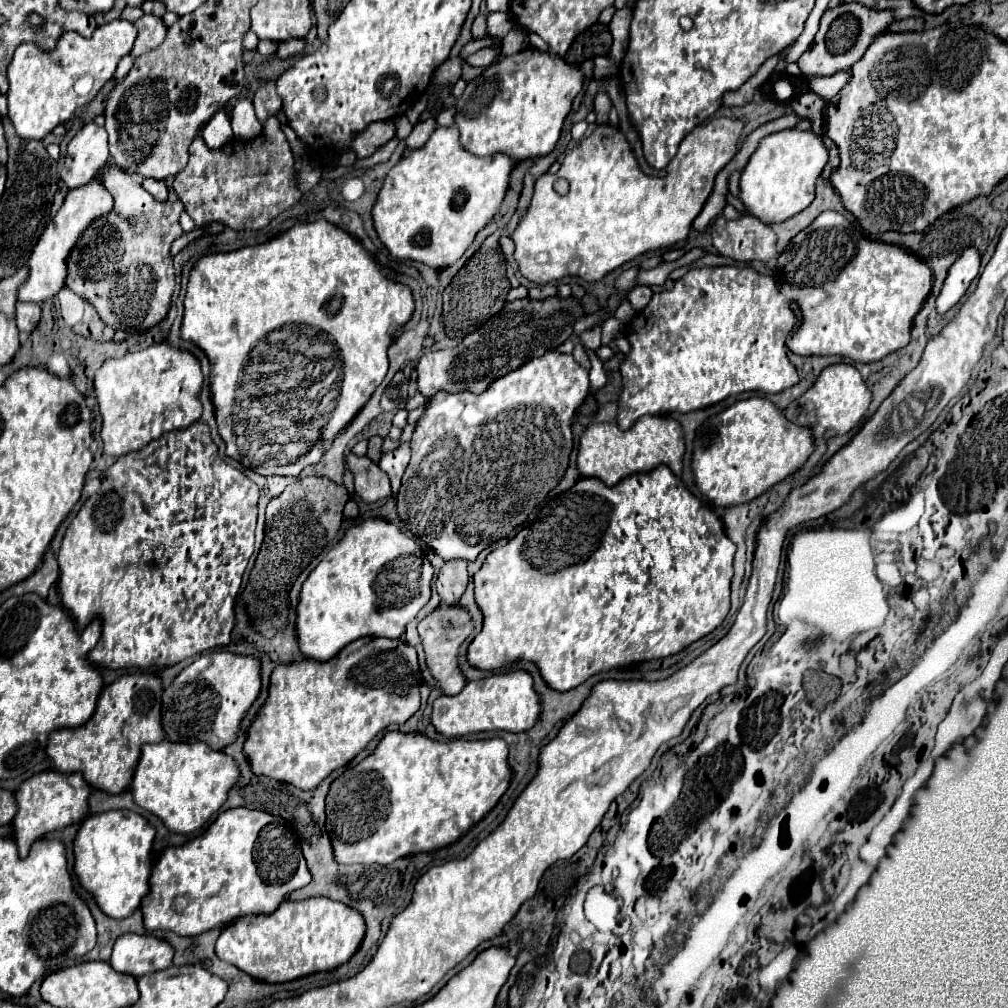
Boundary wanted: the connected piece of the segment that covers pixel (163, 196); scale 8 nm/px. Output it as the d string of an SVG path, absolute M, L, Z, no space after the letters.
M147 178L143 180L143 188L153 194L157 200L167 200L167 186L163 180L155 180L155 178Z

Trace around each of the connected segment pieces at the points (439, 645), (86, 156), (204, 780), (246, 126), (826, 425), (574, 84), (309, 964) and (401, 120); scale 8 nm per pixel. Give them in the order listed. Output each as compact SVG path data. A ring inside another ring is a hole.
M443 606L433 610L427 618L423 618L419 622L419 638L425 650L425 662L429 672L433 674L433 678L437 680L439 688L443 690L443 694L453 696L459 694L465 686L465 678L457 666L457 652L461 642L473 632L473 622L471 616L467 614L465 608L457 608L457 606Z
M95 122L85 124L69 142L61 180L67 188L85 186L95 178L99 168L109 160L107 130Z
M163 740L141 748L139 764L131 780L131 792L135 804L161 818L169 830L191 834L203 828L205 822L223 806L227 792L237 778L239 768L225 752L215 752L205 742L175 744Z
M241 98L231 114L231 124L233 124L233 134L235 138L255 138L255 134L261 134L261 122L255 116L253 102L251 98Z
M831 364L819 374L815 384L805 394L801 394L795 402L791 402L783 410L783 414L789 422L797 426L809 426L813 428L815 436L823 436L827 440L853 430L867 412L869 402L871 402L871 392L863 384L863 378L859 378L859 372L849 364Z
M525 50L513 56L505 56L501 62L491 64L479 78L471 80L457 100L455 106L455 126L461 134L461 146L475 154L475 156L489 156L489 154L507 154L513 162L525 158L537 158L553 152L563 122L571 112L573 98L583 88L583 72L577 66L563 62L561 58L553 60L547 52L539 50Z
M307 898L299 902L285 900L273 914L267 916L241 916L229 926L223 928L219 940L217 940L217 956L245 974L249 974L255 980L269 982L269 984L281 984L291 982L297 978L303 978L307 974L333 970L341 964L345 964L359 948L365 934L365 922L363 916L343 902L335 902L331 898Z
M397 116L395 124L397 124L397 138L401 138L401 140L405 140L405 136L413 130L413 124L409 122L407 116Z

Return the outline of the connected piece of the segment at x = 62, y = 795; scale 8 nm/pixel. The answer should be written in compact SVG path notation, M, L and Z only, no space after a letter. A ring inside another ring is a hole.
M39 772L29 776L19 784L15 790L17 814L13 818L15 830L15 844L19 850L19 858L25 858L31 844L39 840L43 834L61 830L69 824L81 822L87 816L87 798L89 798L89 784L83 780L81 774L63 774L63 772Z

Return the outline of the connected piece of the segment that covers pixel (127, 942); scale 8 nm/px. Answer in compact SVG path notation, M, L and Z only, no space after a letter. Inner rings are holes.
M123 934L123 938L119 938L113 946L109 964L117 972L125 972L139 978L149 972L169 968L171 960L173 948L165 940L159 940L149 934Z

